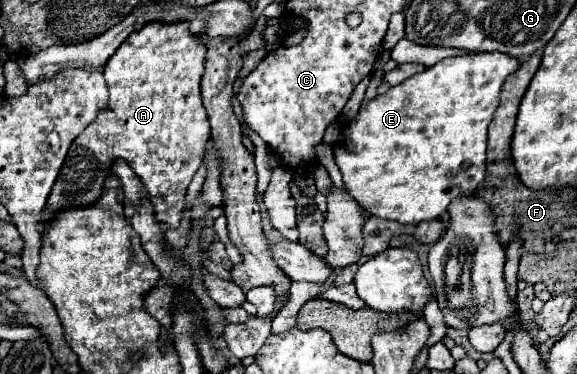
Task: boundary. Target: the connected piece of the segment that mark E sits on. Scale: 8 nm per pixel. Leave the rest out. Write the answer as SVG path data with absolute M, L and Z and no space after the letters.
M501 51L447 57L369 101L345 125L333 147L335 163L343 173L343 183L351 197L375 217L393 219L401 225L417 225L437 219L459 195L473 195L485 179L487 127L499 107L499 91L519 65L519 59Z

